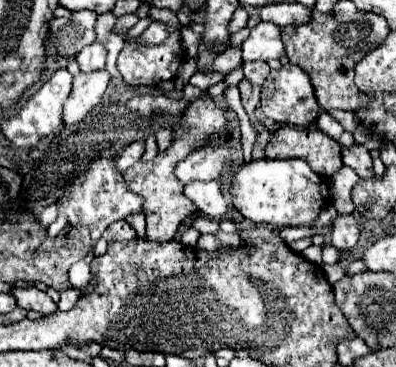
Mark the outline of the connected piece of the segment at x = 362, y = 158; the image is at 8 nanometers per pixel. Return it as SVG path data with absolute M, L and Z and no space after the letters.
M354 143L352 147L342 147L342 163L352 167L362 179L366 177L376 177L372 171L372 157L364 145Z

